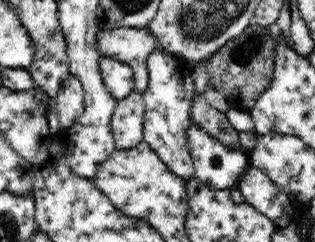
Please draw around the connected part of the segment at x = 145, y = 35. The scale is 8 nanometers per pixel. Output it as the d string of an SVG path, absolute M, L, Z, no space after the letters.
M146 27L100 29L96 45L103 57L113 58L131 65L133 74L138 81L134 90L141 93L147 90L147 84L149 84L147 57L159 49L159 46L157 39Z

